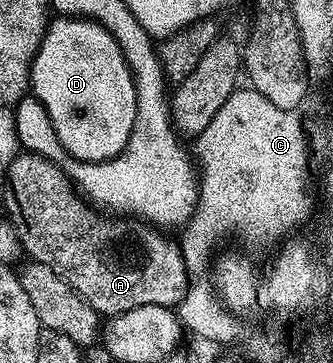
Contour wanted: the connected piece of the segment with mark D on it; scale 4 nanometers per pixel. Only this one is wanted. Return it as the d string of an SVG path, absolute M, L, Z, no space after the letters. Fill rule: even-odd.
M52 17L31 61L29 90L35 93L32 94L34 101L43 106L49 129L55 133L55 141L67 150L70 157L82 162L108 162L125 148L137 110L135 78L115 38L101 28L99 22L90 18Z

